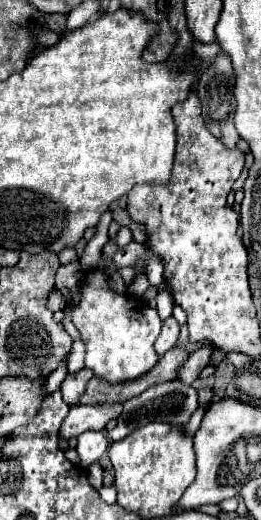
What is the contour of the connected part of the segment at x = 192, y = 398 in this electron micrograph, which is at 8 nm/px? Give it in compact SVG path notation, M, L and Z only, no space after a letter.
M171 380L171 382L163 382L157 386L147 388L143 394L127 400L127 404L123 404L123 410L117 418L117 426L109 432L109 438L115 440L123 440L127 434L131 434L133 430L141 428L143 424L149 422L165 422L171 426L185 426L191 418L191 414L197 410L197 390L193 386L183 384L181 380Z

